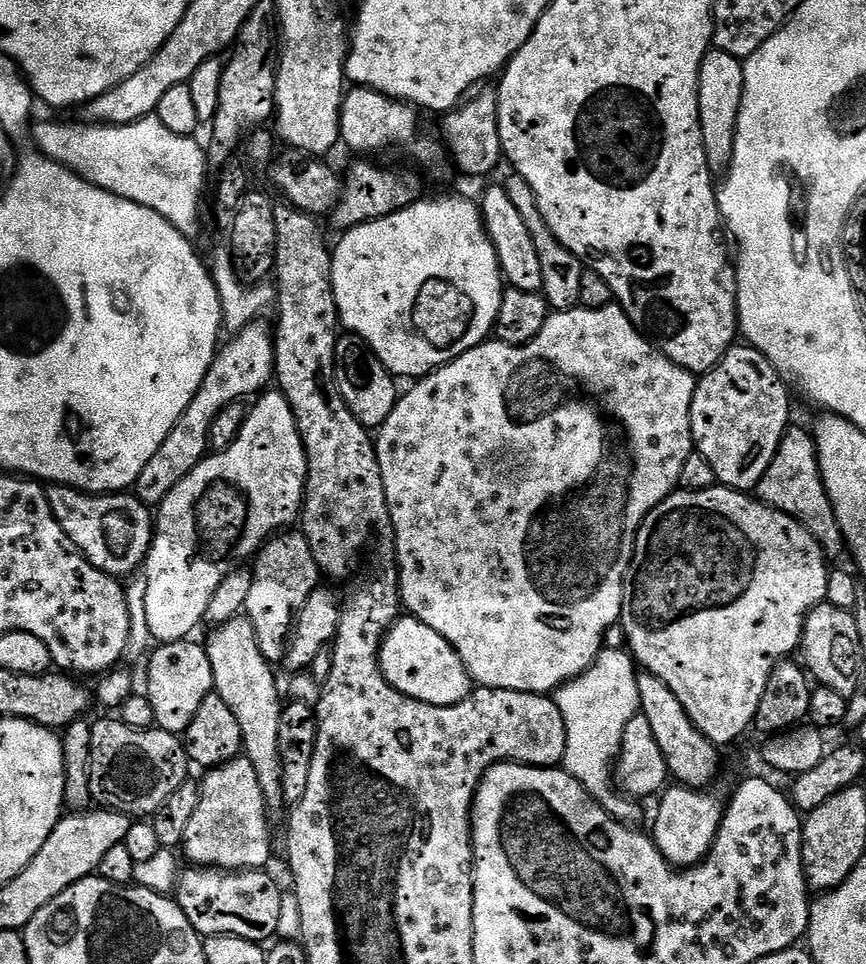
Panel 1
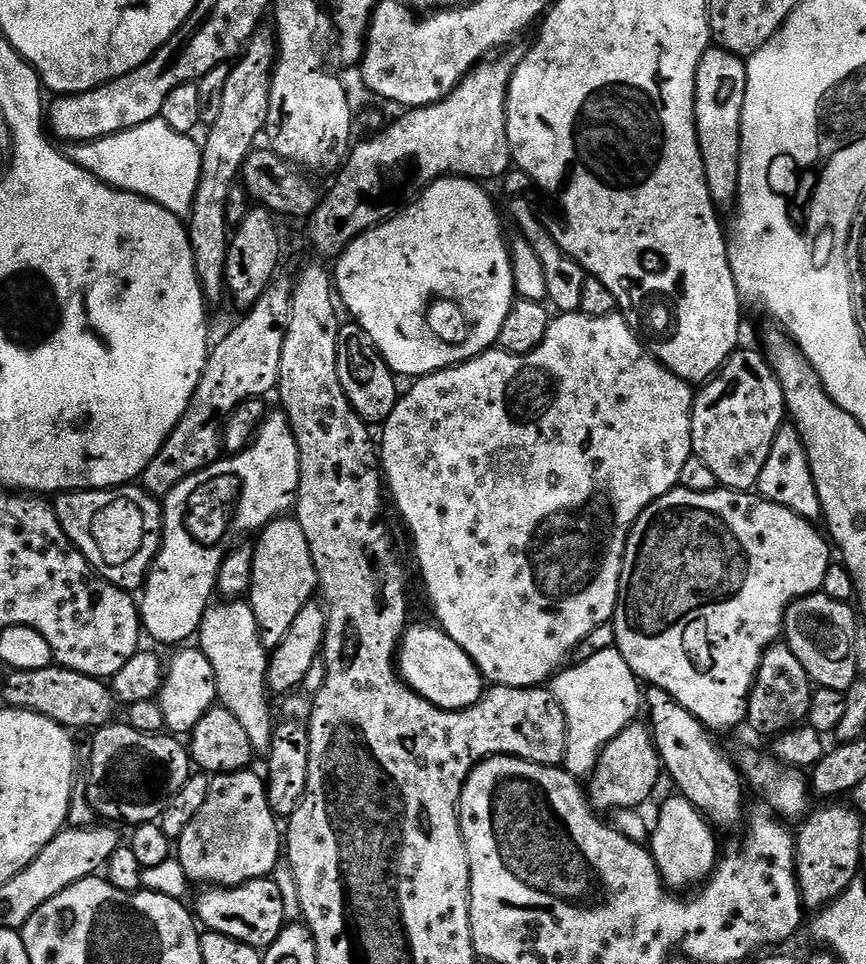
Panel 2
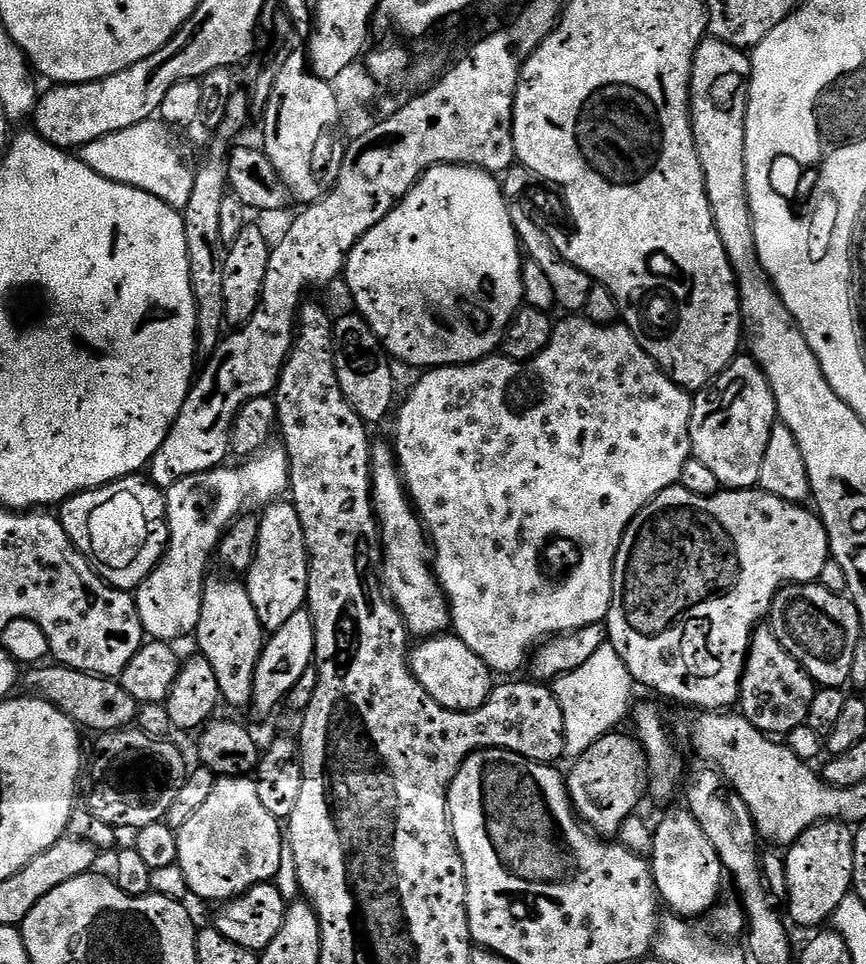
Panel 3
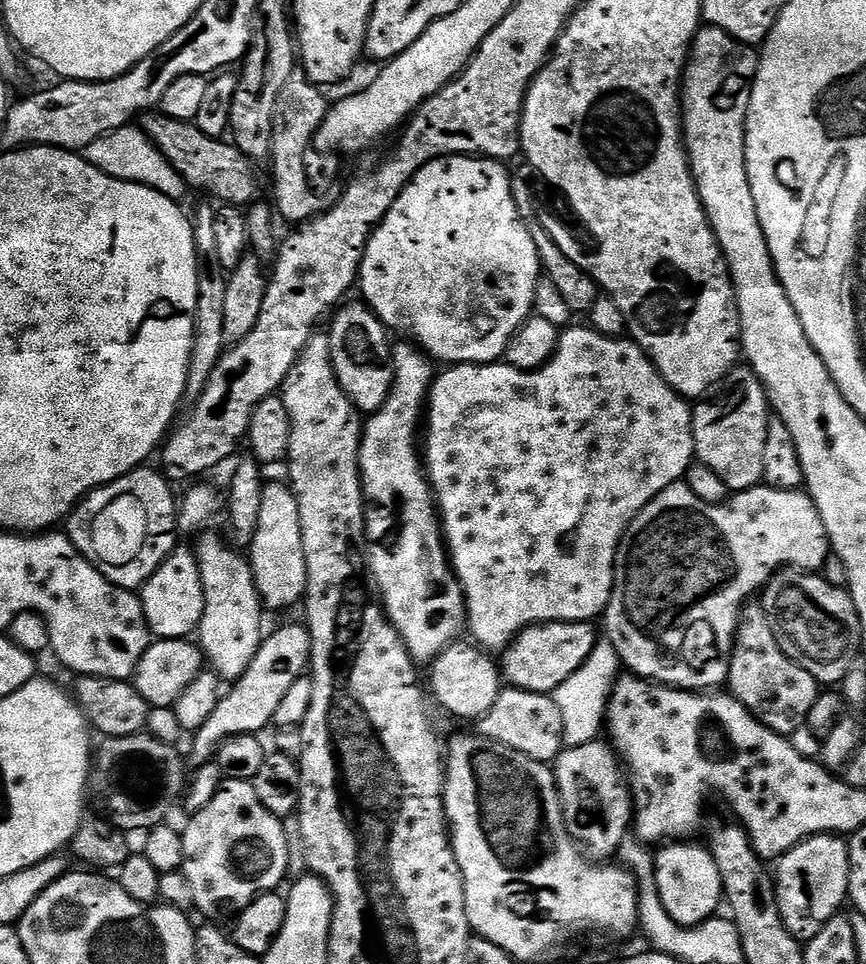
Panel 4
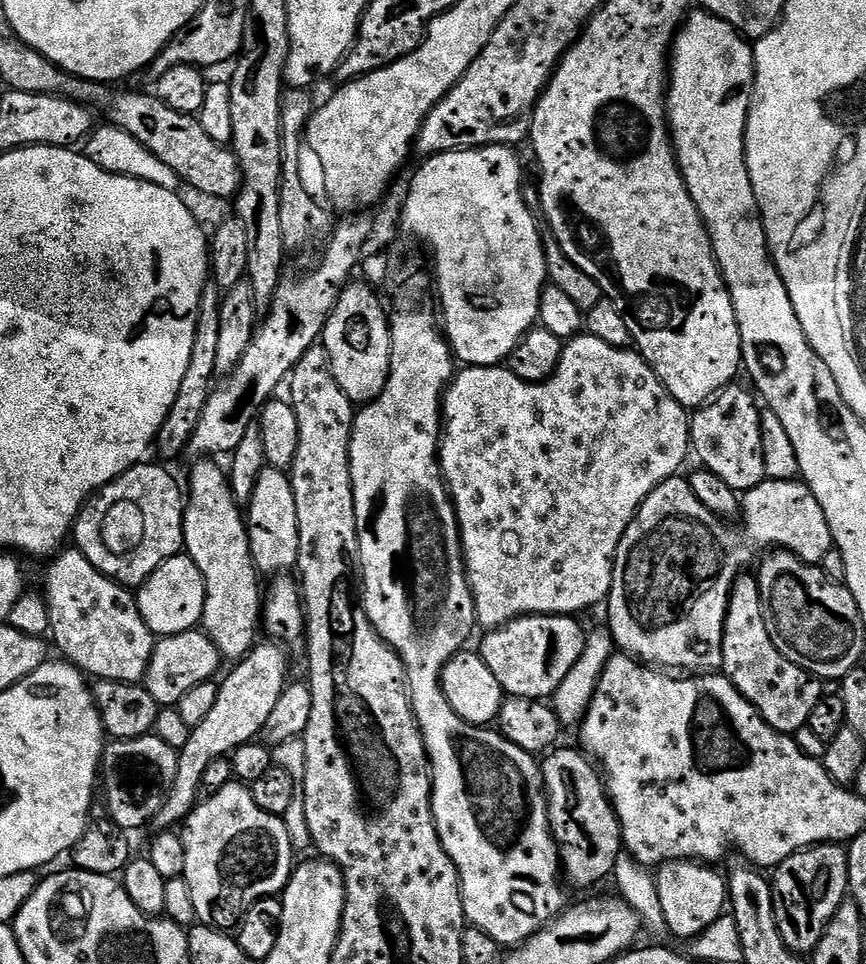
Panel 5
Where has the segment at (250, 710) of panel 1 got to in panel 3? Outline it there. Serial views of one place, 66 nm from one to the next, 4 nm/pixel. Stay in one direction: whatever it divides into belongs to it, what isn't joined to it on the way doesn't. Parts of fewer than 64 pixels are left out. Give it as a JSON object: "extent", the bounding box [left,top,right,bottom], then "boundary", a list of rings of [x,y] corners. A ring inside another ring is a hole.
{"extent":[194,574,266,709],"boundary":[[[212,574],[204,581],[202,610],[194,641],[200,647],[197,648],[199,655],[210,662],[218,678],[221,701],[225,705],[233,704],[236,708],[247,709],[252,703],[252,683],[266,643],[266,633],[258,622],[258,610],[254,610],[254,602],[250,602],[247,583],[240,581],[239,584],[236,581],[239,579],[224,576]]]}

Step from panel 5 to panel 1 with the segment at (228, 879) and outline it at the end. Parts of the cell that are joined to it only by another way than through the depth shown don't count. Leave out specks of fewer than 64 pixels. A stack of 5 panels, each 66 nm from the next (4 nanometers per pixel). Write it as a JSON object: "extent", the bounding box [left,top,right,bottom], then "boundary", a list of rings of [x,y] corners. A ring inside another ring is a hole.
{"extent":[182,754,272,872],"boundary":[[[241,754],[220,768],[205,771],[203,776],[204,780],[199,781],[198,811],[190,826],[186,826],[182,845],[182,852],[188,855],[187,863],[229,872],[263,869],[272,856],[272,832],[268,829],[270,813],[264,807],[254,766]]]}

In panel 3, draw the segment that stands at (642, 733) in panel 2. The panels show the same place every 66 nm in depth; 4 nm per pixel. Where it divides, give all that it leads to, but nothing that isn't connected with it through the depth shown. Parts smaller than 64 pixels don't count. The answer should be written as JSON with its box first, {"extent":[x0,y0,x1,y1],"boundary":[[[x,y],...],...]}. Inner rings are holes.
{"extent":[566,731,646,838],"boundary":[[[623,731],[608,732],[586,754],[575,757],[573,766],[566,772],[566,783],[568,786],[568,797],[572,800],[572,806],[577,816],[597,837],[616,838],[619,837],[622,822],[630,818],[637,811],[640,804],[640,795],[646,792],[646,757],[644,749],[631,735],[623,736]]]}

